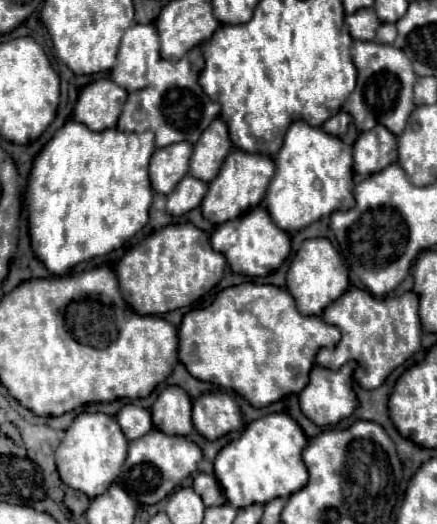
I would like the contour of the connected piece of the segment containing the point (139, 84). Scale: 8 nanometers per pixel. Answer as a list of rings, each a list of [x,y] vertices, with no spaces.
[[[134,23],[132,27],[128,27],[122,35],[122,43],[118,49],[118,57],[116,57],[116,67],[112,69],[112,79],[122,85],[128,93],[144,89],[148,85],[148,69],[160,59],[160,39],[158,39],[158,31],[154,29],[154,25],[140,25]]]

